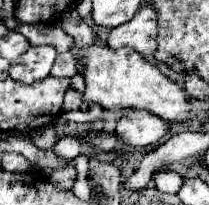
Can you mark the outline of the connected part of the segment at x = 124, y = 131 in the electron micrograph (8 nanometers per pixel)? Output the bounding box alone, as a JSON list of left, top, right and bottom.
[116,111,170,147]

